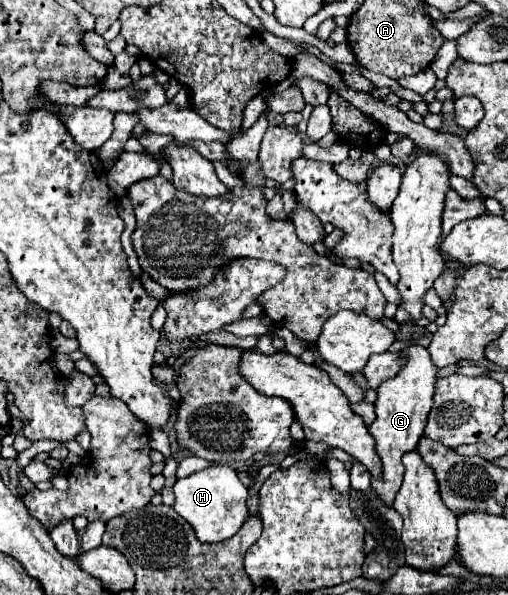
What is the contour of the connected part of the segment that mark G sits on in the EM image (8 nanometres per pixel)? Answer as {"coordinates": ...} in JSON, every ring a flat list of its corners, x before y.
{"coordinates":[[412,345,408,349,402,349,402,353,406,355,408,361,396,377,384,381,378,387,376,421,368,427,370,435,376,439,376,453,382,461,382,479,372,479,372,491,376,491,376,495,380,495,380,499,388,505,392,505,404,477,402,455,416,449,416,443,424,433,428,413,432,407,432,395,434,395,436,371,438,371,424,347]]}

